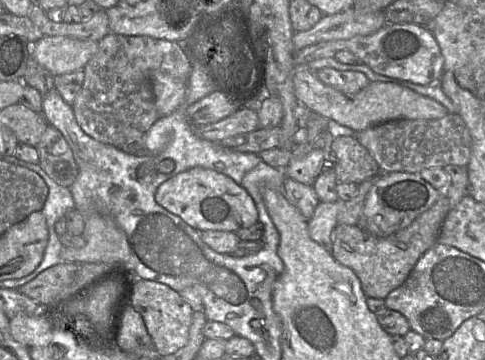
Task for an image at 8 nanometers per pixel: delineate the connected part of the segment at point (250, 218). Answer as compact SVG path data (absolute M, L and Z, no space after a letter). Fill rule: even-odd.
M193 167L163 182L156 190L155 201L179 216L197 230L236 232L258 221L258 212L251 195L233 179L213 169Z

